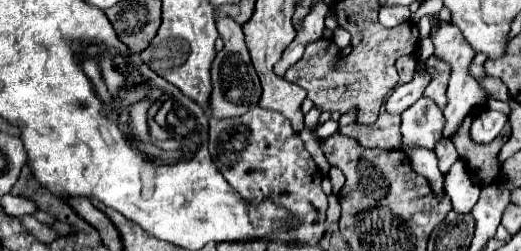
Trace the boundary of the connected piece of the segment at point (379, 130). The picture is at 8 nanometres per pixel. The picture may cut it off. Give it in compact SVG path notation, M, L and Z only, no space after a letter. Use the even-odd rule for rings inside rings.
M385 103L380 108L379 119L373 125L357 125L351 123L341 127L339 133L345 137L353 137L361 147L379 147L379 149L399 149L401 133L399 133L401 117L389 115Z

